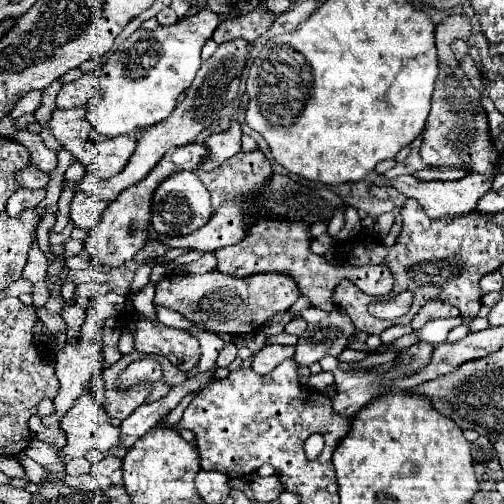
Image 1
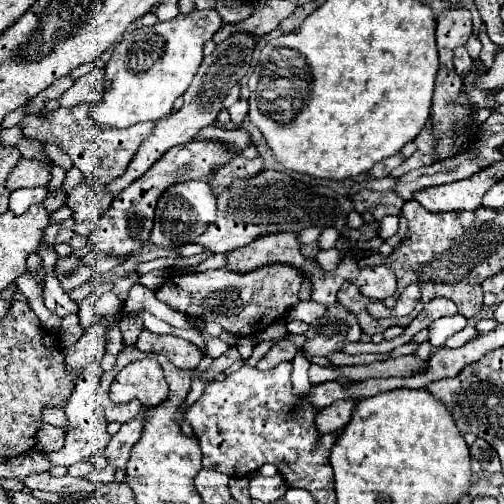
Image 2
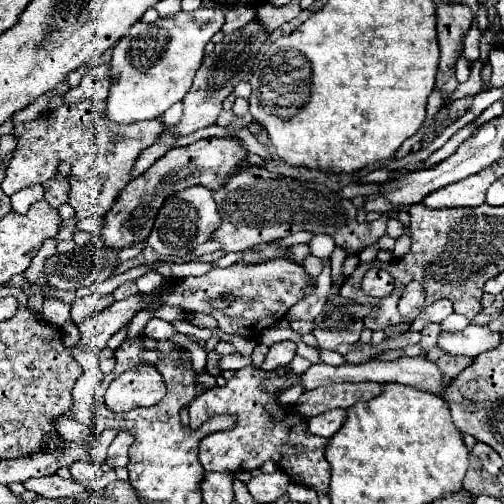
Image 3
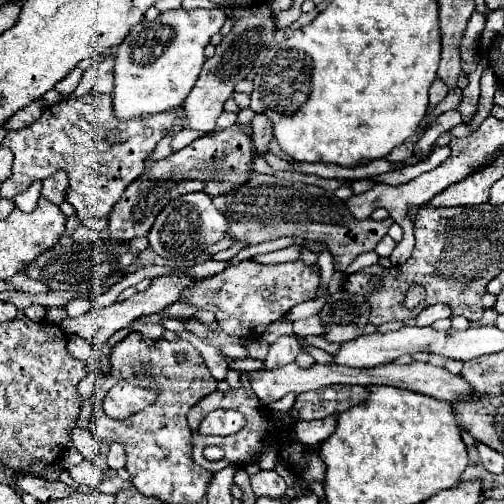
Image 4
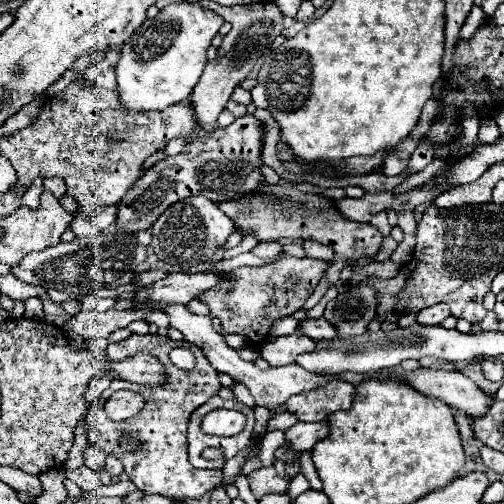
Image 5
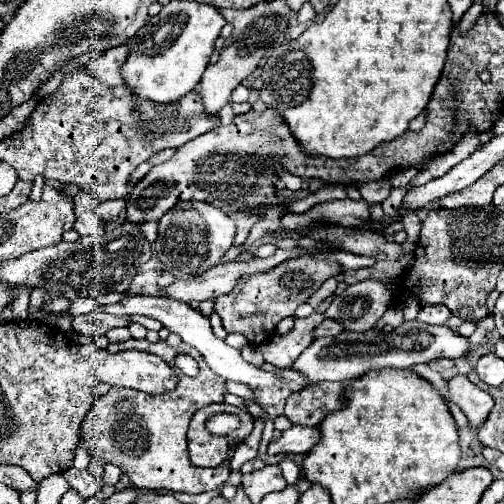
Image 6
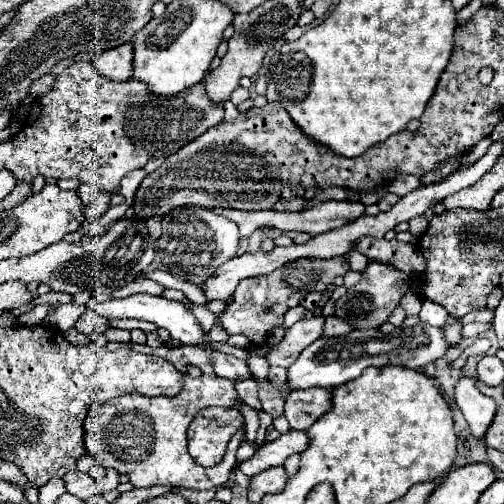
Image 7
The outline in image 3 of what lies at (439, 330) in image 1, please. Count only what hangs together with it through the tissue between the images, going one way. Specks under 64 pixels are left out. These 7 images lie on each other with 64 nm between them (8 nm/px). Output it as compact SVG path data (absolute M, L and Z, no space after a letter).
M450 314L450 316L444 320L442 330L444 330L444 332L458 332L458 330L464 330L468 324L470 324L468 318L464 318L464 316L460 316L460 314Z

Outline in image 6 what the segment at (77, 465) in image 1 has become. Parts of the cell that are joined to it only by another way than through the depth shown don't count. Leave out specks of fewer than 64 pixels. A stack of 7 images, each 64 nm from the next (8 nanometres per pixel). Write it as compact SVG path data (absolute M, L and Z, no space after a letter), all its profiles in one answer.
M70 468L70 470L66 470L62 476L68 480L70 488L76 490L76 492L78 492L80 496L84 496L84 498L94 496L94 494L102 488L102 482L100 482L98 478L94 478L88 470Z

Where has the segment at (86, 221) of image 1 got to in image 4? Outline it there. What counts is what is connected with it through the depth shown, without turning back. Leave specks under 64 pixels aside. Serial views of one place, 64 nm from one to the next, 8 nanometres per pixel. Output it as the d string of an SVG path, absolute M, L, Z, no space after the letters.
M88 94L84 98L64 96L58 104L46 106L42 116L22 128L10 130L2 146L14 154L12 176L4 182L4 196L14 198L34 180L44 180L58 170L68 174L68 202L84 222L92 216L108 216L130 182L146 170L146 160L156 144L176 126L176 112L144 116L140 120L120 120L112 112L112 94Z

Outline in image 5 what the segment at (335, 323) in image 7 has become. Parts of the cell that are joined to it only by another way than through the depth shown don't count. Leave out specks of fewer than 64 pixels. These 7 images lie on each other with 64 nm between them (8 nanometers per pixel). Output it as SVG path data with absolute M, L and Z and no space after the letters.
M324 318L304 320L304 322L300 322L300 328L312 340L324 340L324 338L334 338L336 336L336 328L332 328L332 324L328 324L328 320L324 320Z

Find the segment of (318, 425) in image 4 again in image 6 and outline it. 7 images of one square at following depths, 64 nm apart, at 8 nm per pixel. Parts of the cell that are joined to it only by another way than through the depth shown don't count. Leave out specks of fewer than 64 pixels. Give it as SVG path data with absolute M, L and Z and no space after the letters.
M292 426L290 430L282 432L278 440L272 440L268 444L268 454L278 456L278 454L306 454L312 444L320 440L318 426Z

